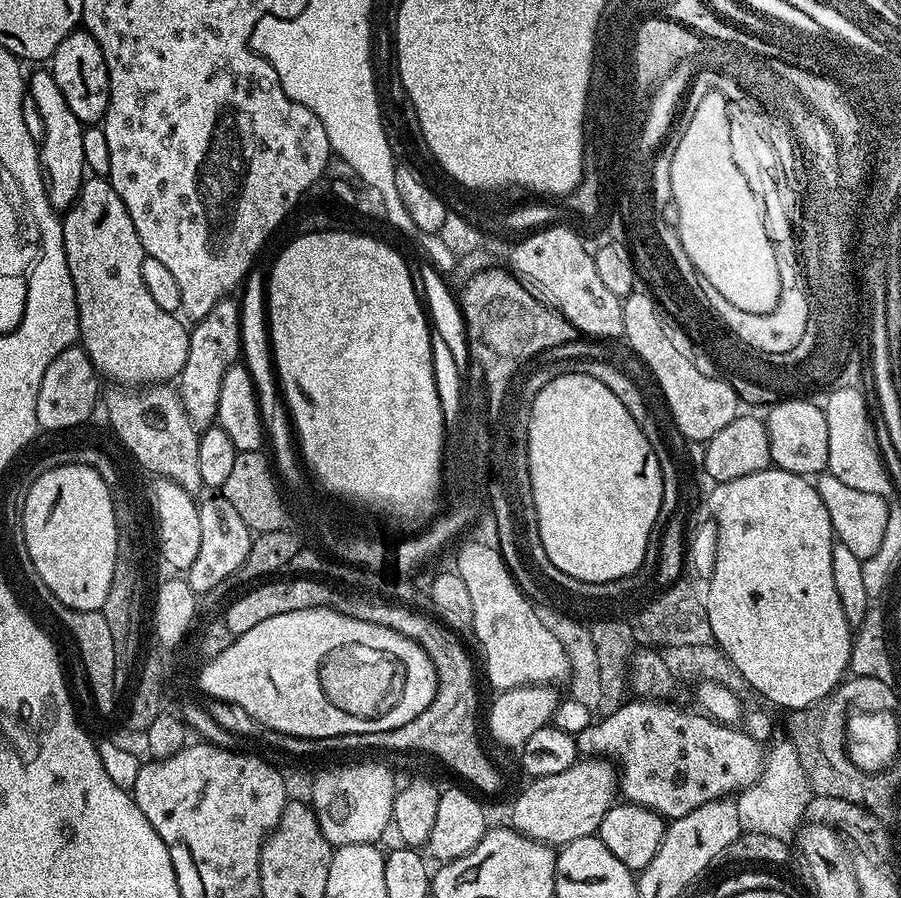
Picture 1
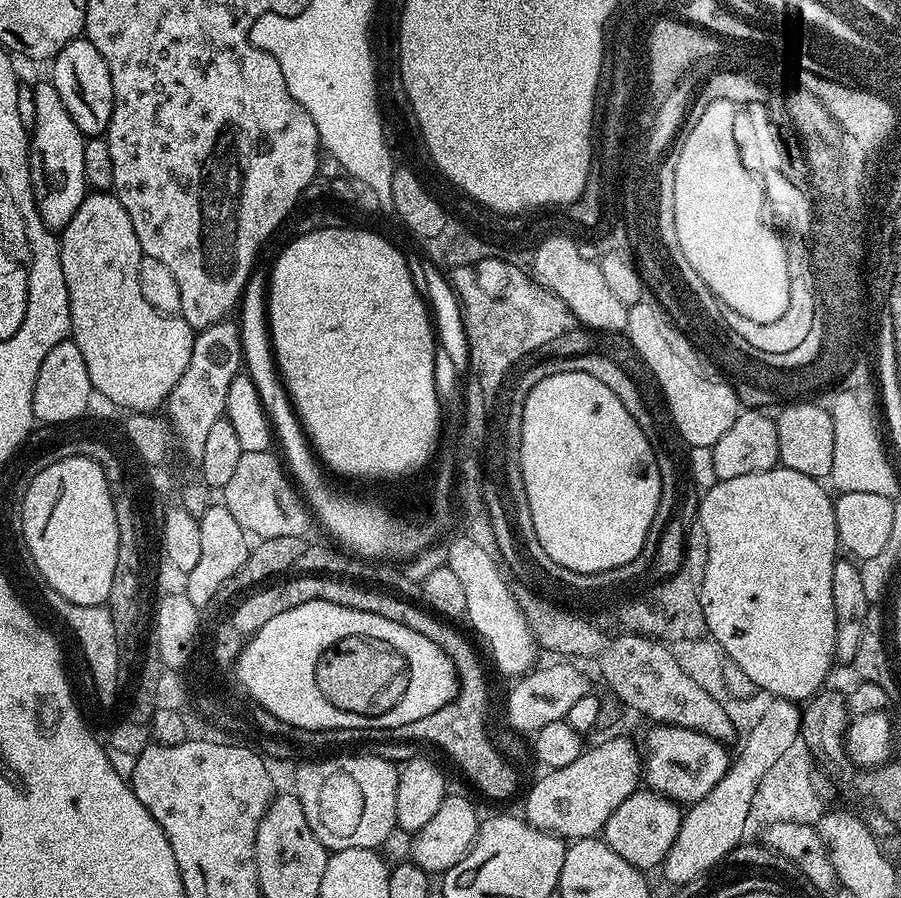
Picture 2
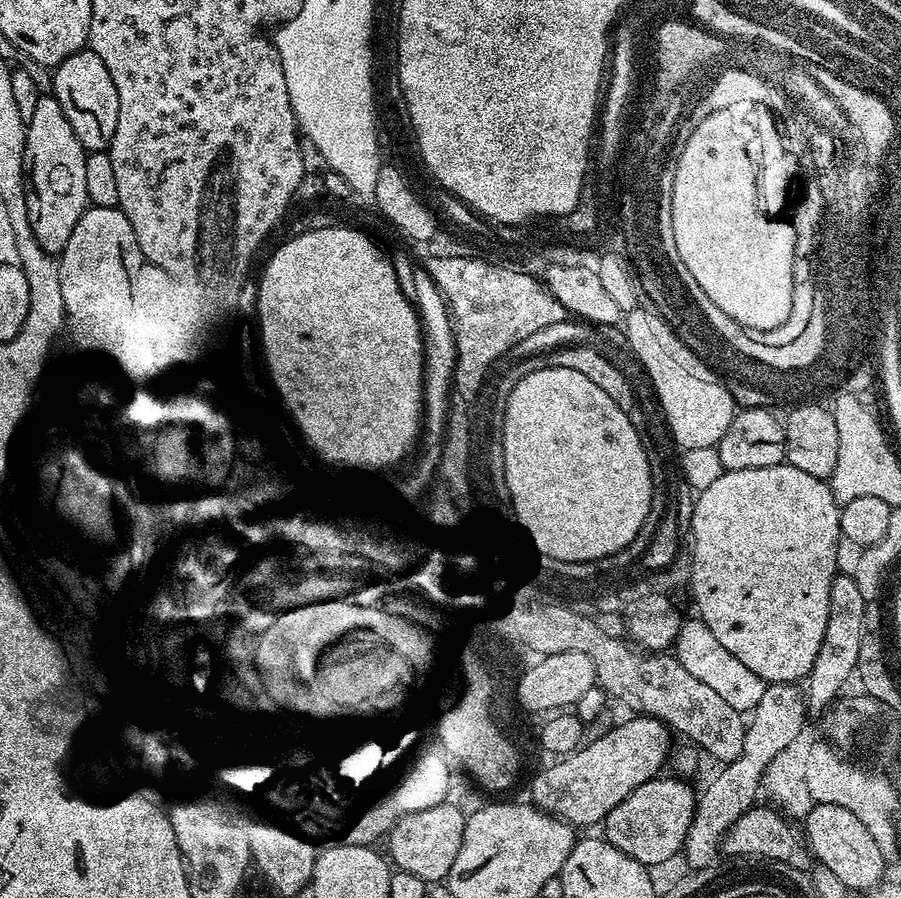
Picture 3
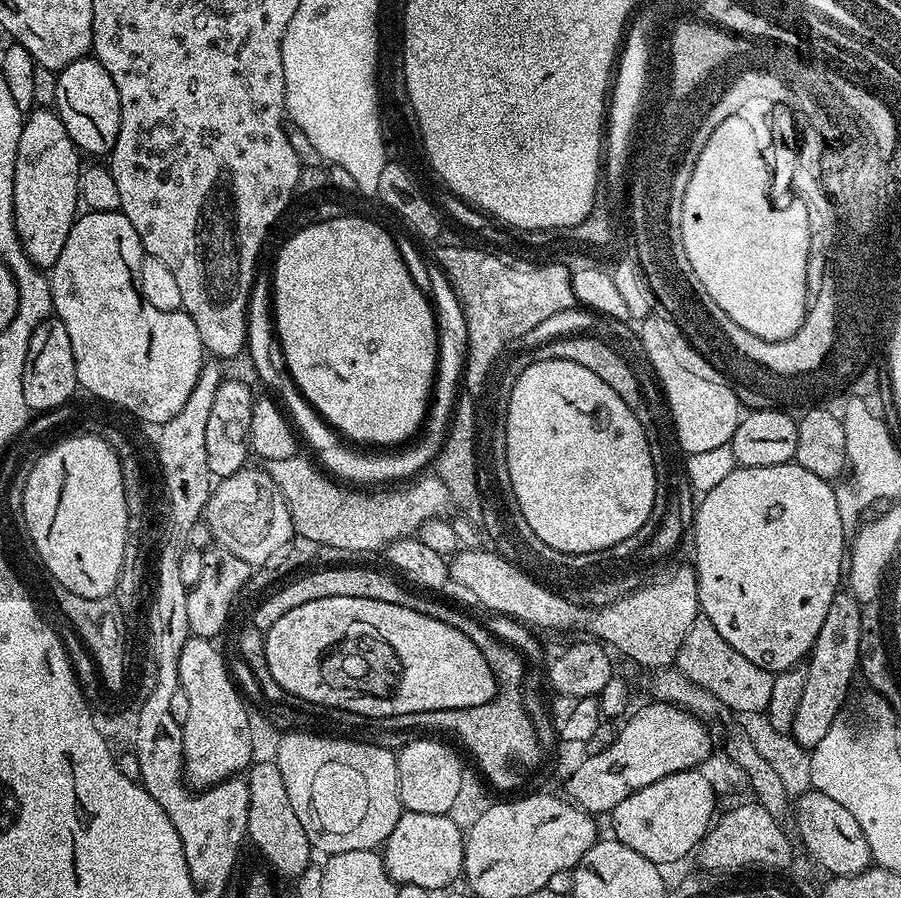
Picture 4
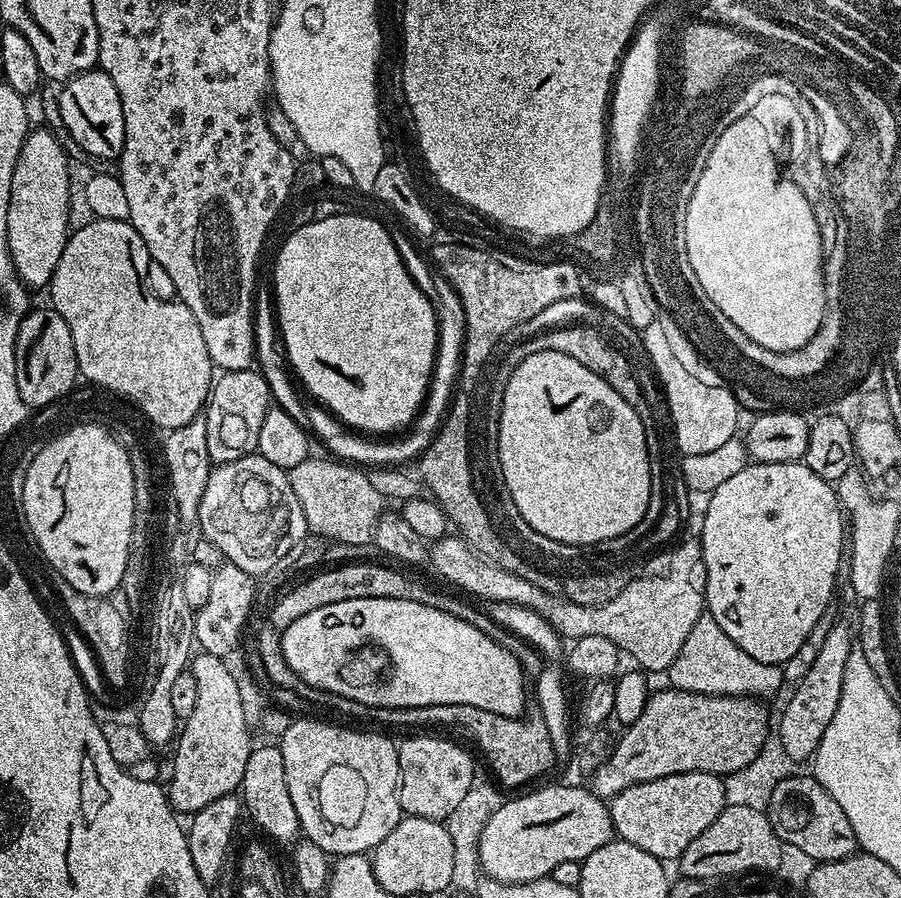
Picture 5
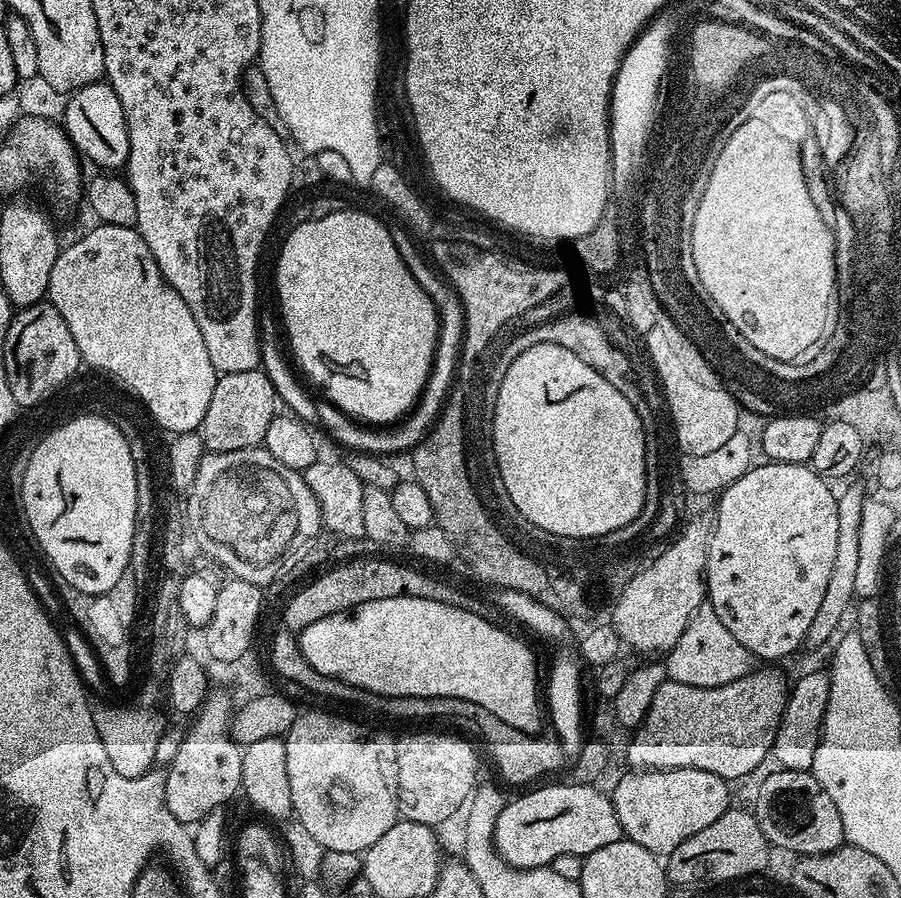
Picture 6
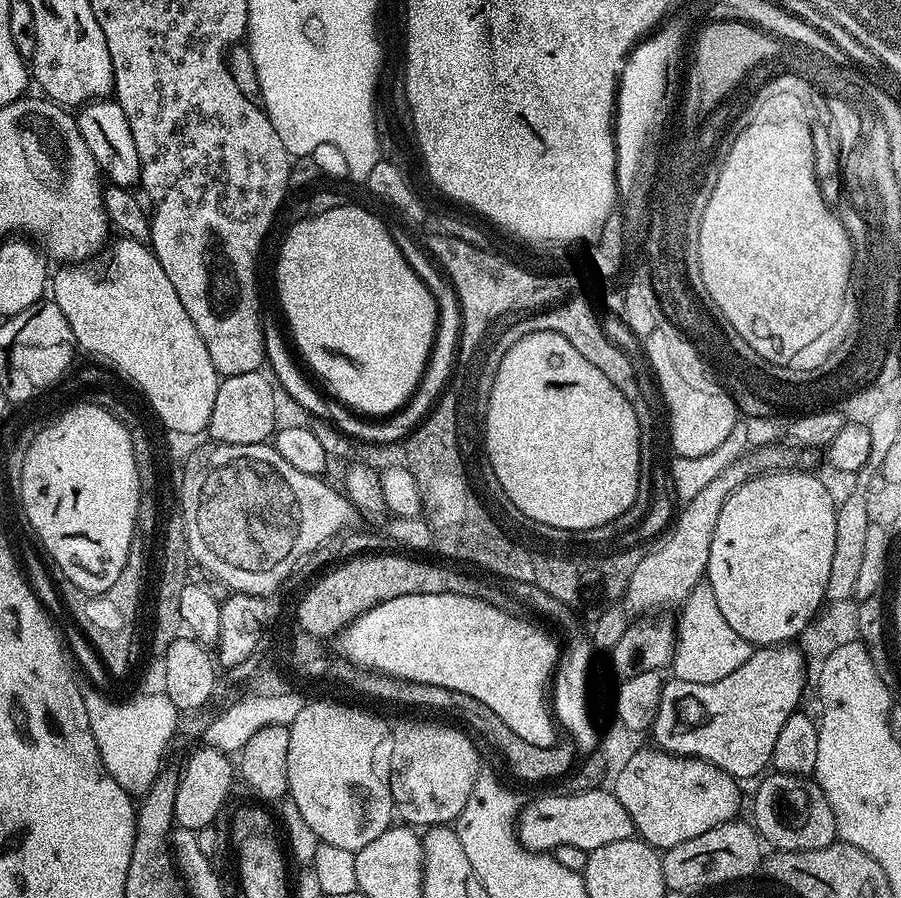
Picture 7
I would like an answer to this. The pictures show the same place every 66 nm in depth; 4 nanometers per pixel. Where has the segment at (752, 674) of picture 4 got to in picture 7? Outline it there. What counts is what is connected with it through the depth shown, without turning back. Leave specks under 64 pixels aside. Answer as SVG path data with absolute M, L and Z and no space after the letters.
M706 580L700 581L690 592L678 615L680 620L678 616L675 654L670 665L675 679L713 684L714 681L720 681L734 670L738 670L739 666L743 666L750 658L754 646L746 642L736 630L731 629L730 622L726 622L722 610L718 607L713 587Z

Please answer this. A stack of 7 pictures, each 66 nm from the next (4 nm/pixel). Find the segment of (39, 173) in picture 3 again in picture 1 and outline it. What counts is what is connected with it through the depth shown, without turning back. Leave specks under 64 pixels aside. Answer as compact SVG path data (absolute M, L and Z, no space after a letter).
M51 71L36 72L26 80L26 95L34 98L38 114L42 117L44 137L38 141L40 150L40 173L44 179L44 189L50 206L57 210L67 210L76 202L76 195L86 179L84 155L82 154L82 134L85 125L74 118L74 110L66 103L58 82L54 82Z

